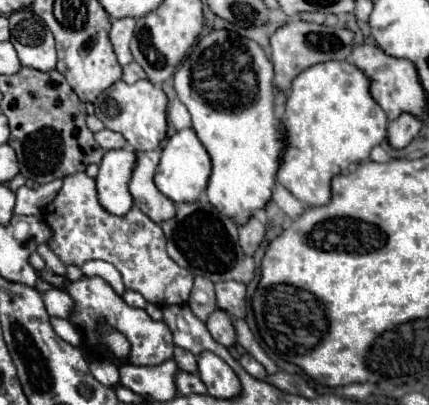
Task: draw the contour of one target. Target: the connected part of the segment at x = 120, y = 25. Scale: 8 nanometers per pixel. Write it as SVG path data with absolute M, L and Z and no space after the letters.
M130 17L112 21L110 43L114 47L114 53L116 53L120 65L128 65L132 61L132 53L130 53L128 45L130 45L130 39L134 35L134 25L136 25L136 21L130 19Z

